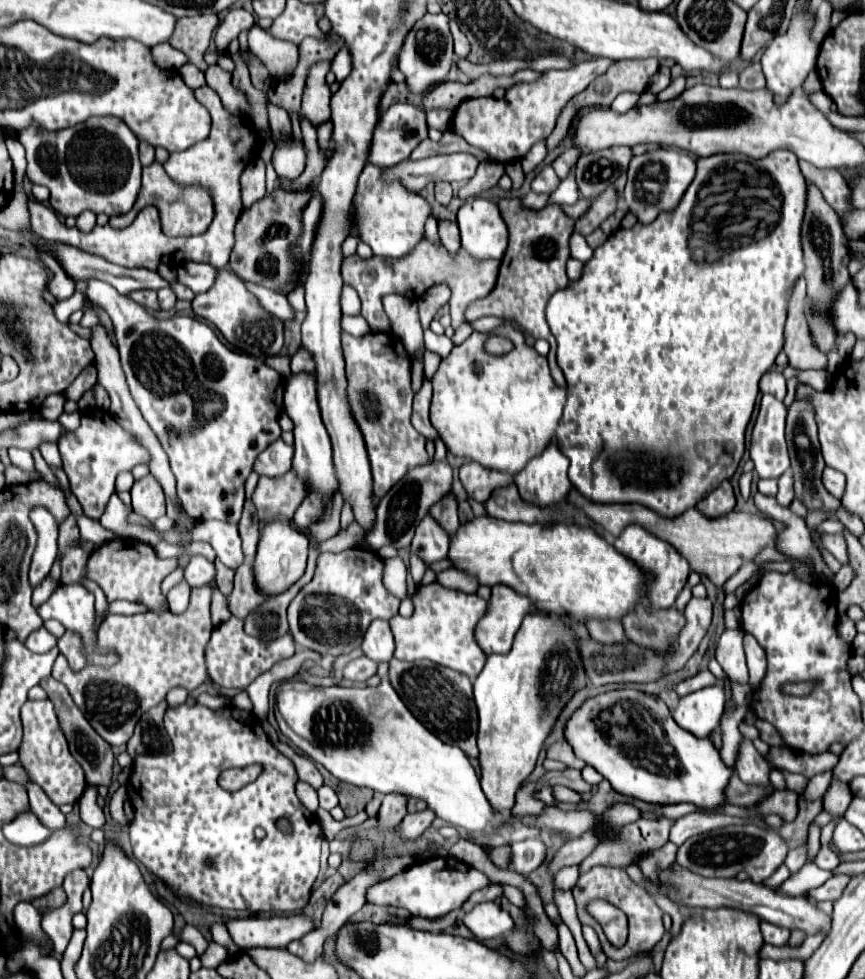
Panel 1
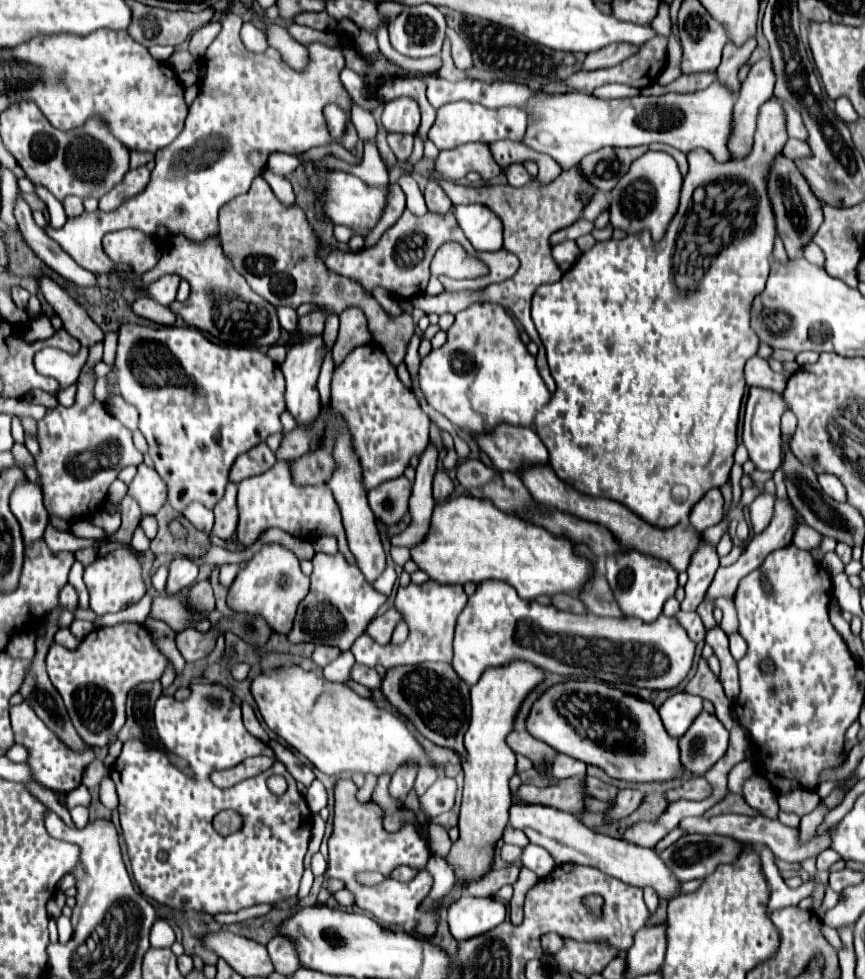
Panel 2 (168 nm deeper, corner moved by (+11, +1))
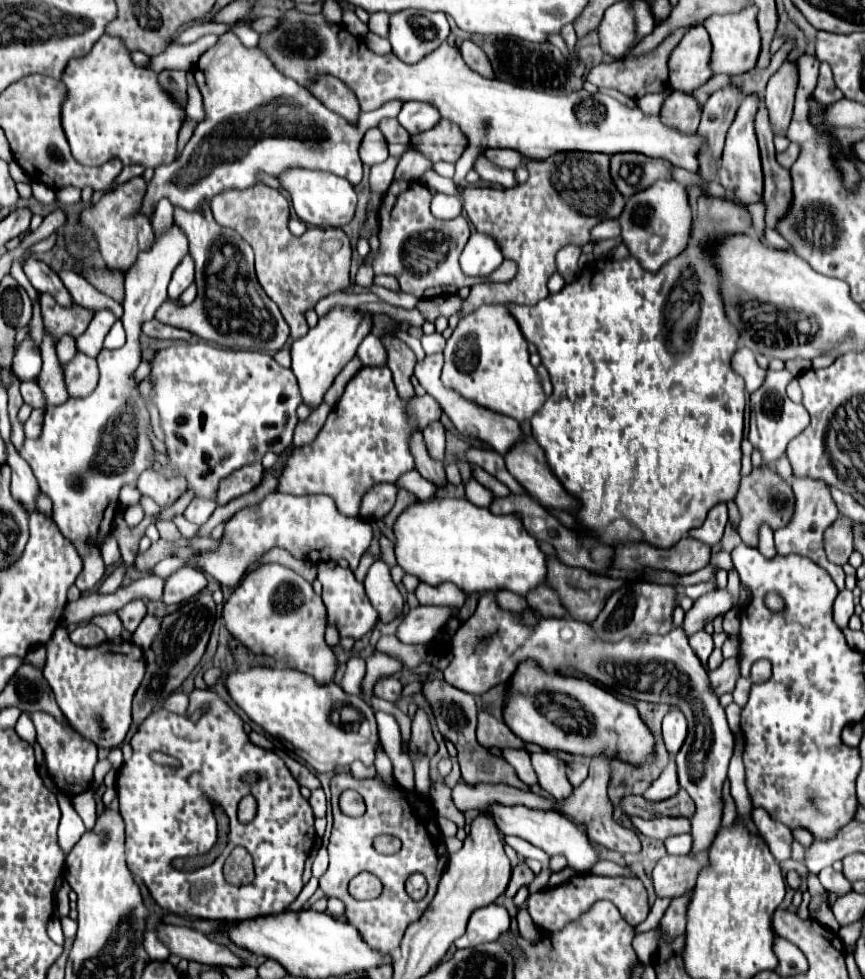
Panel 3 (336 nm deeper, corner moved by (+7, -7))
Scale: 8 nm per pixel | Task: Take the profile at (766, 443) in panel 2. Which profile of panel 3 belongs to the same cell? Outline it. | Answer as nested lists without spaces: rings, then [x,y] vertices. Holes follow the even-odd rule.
[[[782,369],[782,371],[770,371],[766,373],[766,381],[760,389],[756,389],[750,395],[750,435],[748,439],[752,441],[754,447],[760,449],[762,459],[766,463],[774,463],[778,457],[786,453],[788,443],[808,427],[810,415],[808,411],[800,405],[788,399],[786,395],[786,385],[792,381],[792,373]]]

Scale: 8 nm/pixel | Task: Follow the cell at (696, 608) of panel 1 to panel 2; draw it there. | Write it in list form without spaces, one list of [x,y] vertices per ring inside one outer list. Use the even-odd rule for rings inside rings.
[[[678,611],[678,613],[676,613],[676,619],[678,619],[678,623],[686,629],[688,637],[690,637],[694,643],[698,643],[698,641],[704,639],[706,629],[704,629],[702,619],[700,619],[700,615],[698,615],[696,611]]]

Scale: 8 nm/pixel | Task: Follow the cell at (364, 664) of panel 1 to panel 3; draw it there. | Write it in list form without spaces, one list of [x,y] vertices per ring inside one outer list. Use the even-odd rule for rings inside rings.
[[[382,677],[378,683],[376,683],[376,695],[380,699],[386,699],[390,703],[398,703],[400,697],[402,697],[402,683],[396,679],[396,677]]]

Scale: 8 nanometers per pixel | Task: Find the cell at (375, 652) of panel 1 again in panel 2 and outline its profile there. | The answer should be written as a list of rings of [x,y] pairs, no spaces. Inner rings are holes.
[[[388,609],[384,615],[380,615],[380,617],[376,617],[376,619],[372,619],[372,621],[368,623],[366,635],[370,635],[372,641],[376,641],[376,643],[380,643],[380,645],[390,643],[392,631],[394,631],[394,627],[396,627],[396,623],[398,623],[400,617],[402,617],[402,615],[400,615],[396,609]]]

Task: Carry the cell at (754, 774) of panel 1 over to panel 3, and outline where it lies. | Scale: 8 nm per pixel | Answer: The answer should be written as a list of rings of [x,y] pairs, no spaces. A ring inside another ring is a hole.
[[[754,809],[752,811],[752,821],[764,841],[770,847],[770,853],[776,857],[776,861],[788,861],[792,853],[792,831],[780,821],[772,821],[772,817],[764,809]]]

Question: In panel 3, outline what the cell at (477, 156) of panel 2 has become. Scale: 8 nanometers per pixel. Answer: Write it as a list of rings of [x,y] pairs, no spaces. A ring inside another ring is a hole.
[[[488,149],[486,157],[492,163],[496,163],[498,167],[510,169],[510,171],[518,169],[520,167],[520,159],[522,159],[522,155],[518,151],[512,151],[512,149]]]

